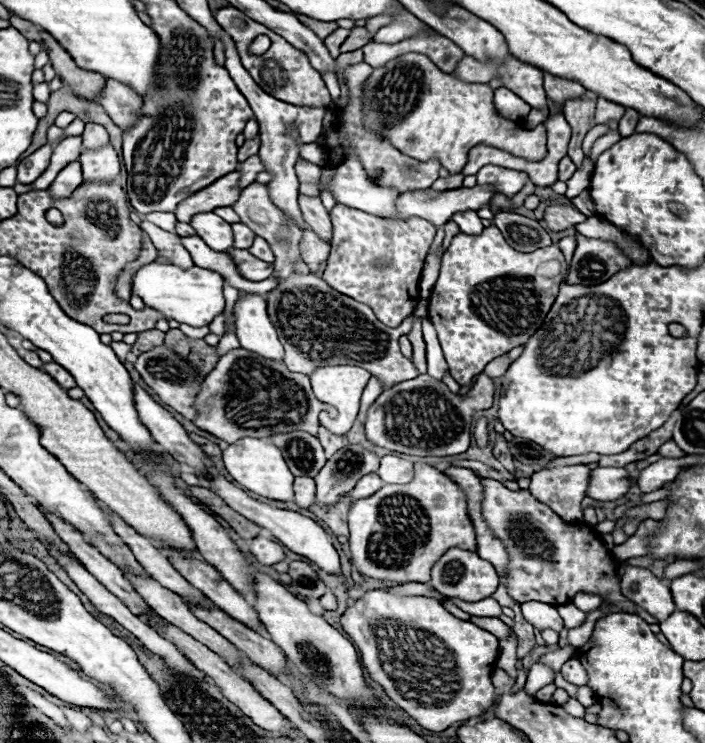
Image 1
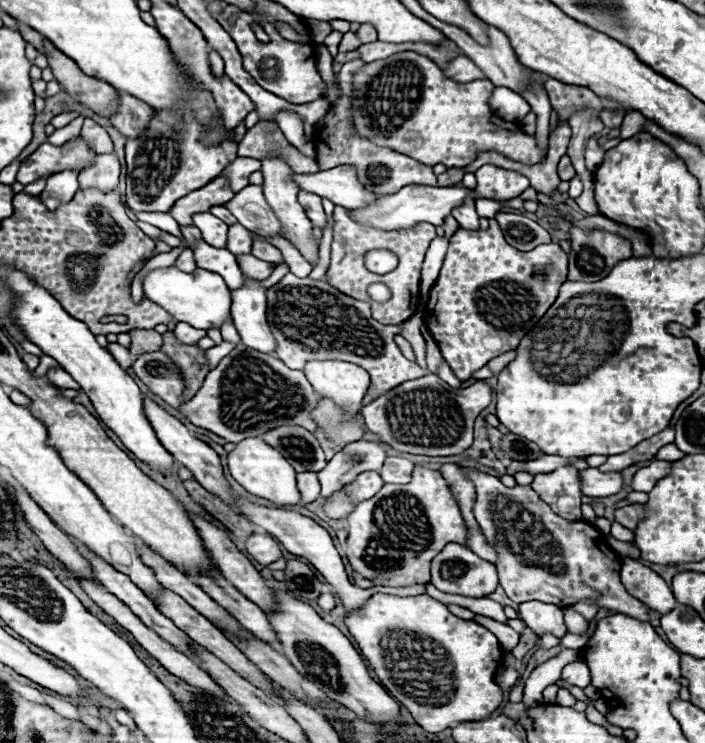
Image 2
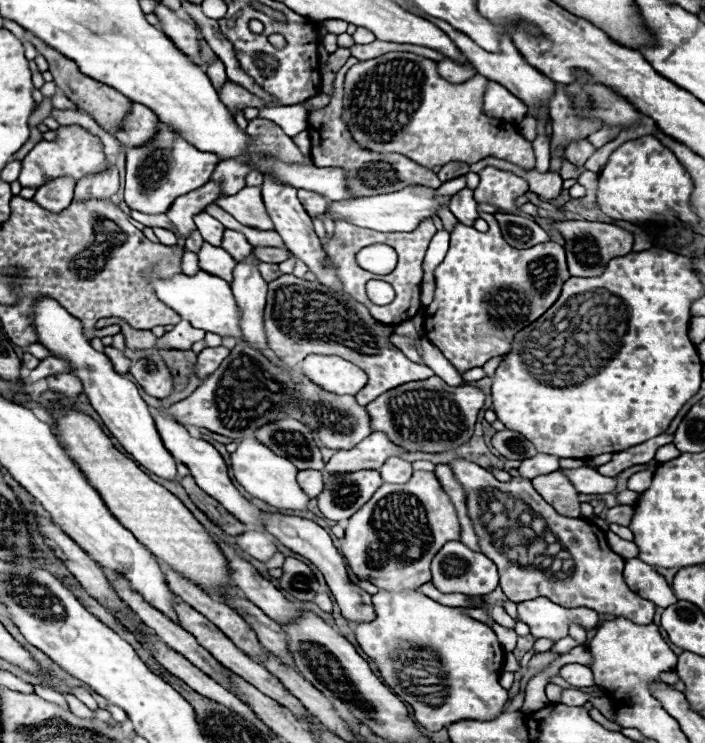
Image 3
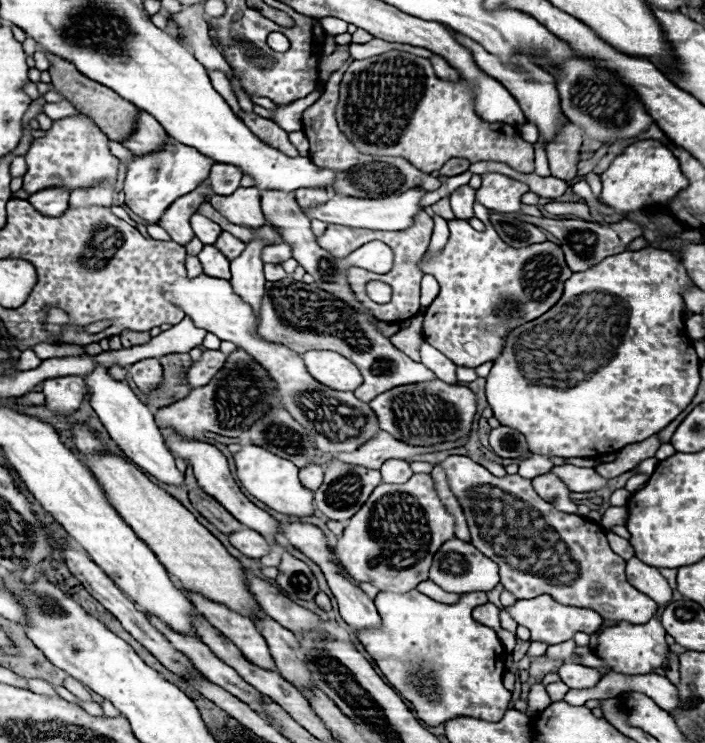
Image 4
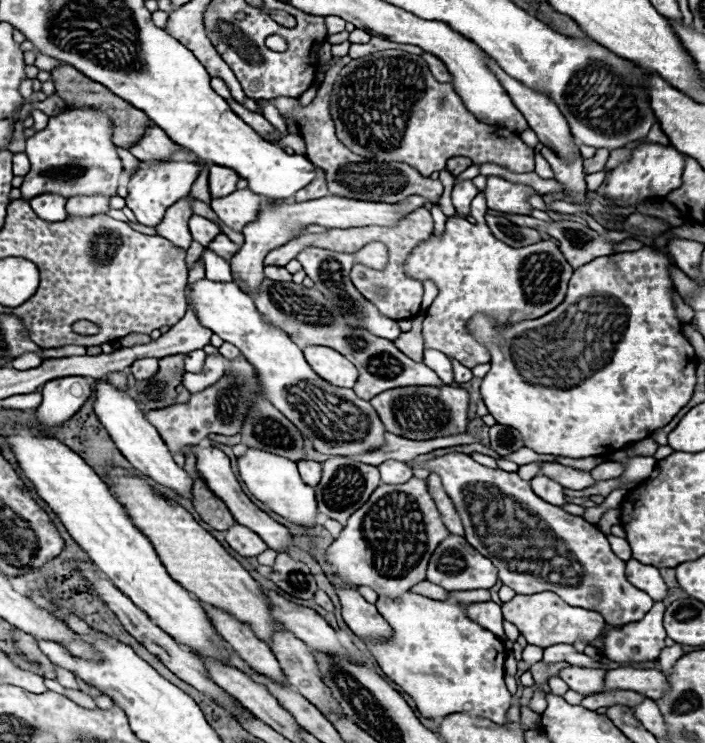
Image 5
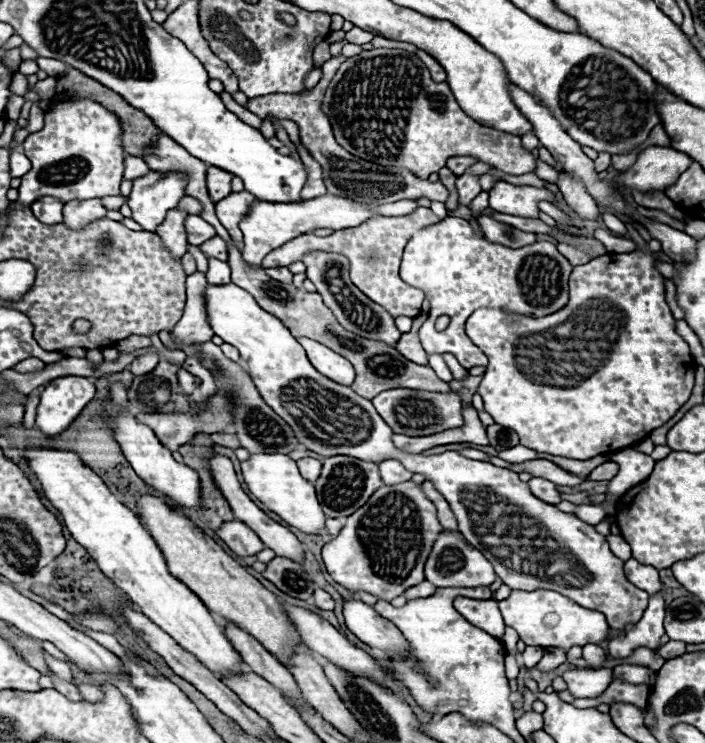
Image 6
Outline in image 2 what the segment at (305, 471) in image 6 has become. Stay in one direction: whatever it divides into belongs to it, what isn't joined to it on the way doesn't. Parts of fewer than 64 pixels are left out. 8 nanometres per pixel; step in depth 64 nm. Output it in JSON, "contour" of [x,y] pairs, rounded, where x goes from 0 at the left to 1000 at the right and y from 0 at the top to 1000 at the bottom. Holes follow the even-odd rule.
{"contour":[[[431,635],[420,641],[423,646],[423,662],[426,662],[426,678],[440,678],[454,668],[454,651],[445,635]]]}

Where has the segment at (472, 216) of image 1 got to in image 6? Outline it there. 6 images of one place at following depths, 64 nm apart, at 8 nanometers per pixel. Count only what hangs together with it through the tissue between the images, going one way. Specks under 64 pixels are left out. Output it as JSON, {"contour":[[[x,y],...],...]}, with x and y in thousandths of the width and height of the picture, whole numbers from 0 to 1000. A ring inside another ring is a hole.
{"contour":[[[670,234],[650,237],[647,256],[650,256],[650,275],[652,277],[664,277],[670,272],[670,266],[675,266],[675,261],[684,258],[684,253],[678,248],[678,237],[670,237]]]}

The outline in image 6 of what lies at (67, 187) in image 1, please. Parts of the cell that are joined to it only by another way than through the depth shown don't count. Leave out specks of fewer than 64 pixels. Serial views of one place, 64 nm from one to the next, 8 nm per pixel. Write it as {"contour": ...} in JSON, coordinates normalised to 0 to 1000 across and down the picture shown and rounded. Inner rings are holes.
{"contour":[[[57,266],[43,280],[57,299],[82,301],[88,299],[88,277],[91,272],[82,272],[82,266]]]}

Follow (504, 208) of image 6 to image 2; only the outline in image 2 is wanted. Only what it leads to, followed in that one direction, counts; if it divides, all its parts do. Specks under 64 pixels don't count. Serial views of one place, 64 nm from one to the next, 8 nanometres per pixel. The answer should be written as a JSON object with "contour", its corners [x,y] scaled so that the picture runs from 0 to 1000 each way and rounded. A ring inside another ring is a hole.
{"contour":[[[684,223],[681,229],[675,229],[675,240],[678,240],[675,258],[684,266],[709,269],[709,272],[738,264],[752,250],[749,240],[743,240],[740,234],[706,223]]]}

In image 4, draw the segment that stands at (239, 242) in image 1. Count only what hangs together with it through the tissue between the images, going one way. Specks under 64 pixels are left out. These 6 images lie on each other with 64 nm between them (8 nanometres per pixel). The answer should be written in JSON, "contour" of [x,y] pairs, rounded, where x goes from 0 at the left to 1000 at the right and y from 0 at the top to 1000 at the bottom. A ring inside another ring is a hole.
{"contour":[[[315,312],[312,315],[312,320],[309,320],[309,326],[304,328],[309,336],[315,336],[326,350],[332,350],[332,347],[338,347],[346,336],[349,336],[349,326],[343,326],[343,323],[338,323],[335,318],[329,318],[326,312]]]}

